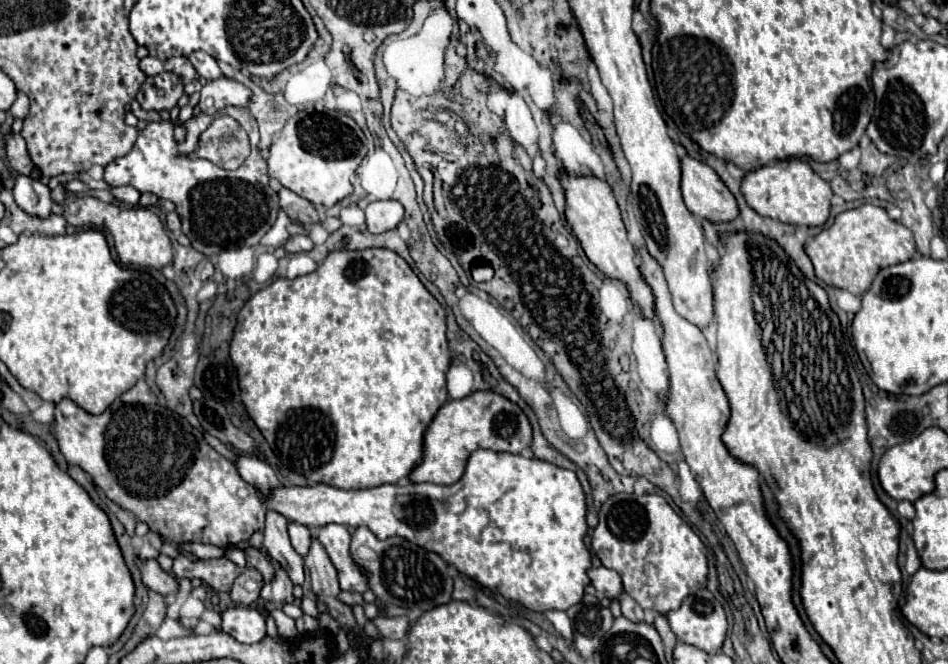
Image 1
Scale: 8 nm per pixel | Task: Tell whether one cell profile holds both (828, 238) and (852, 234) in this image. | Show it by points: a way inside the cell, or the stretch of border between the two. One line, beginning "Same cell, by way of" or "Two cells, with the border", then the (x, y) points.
Same cell, by way of (840, 248)

